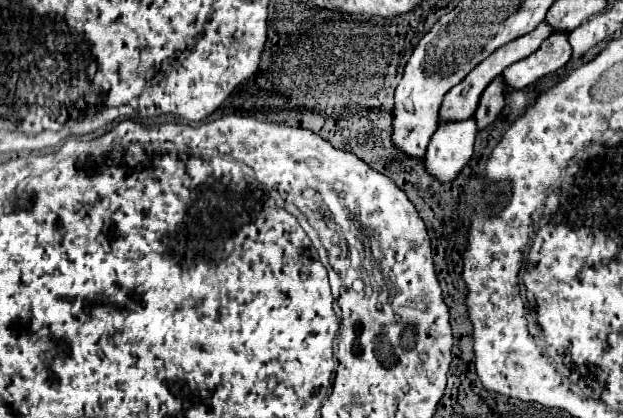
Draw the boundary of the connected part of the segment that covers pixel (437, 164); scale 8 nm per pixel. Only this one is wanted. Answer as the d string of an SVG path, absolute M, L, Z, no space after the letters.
M469 118L467 122L447 122L447 126L439 126L431 138L431 146L427 148L427 156L425 156L427 174L431 174L435 180L443 184L453 182L461 174L465 164L471 160L475 134L477 134L477 126L473 118Z

